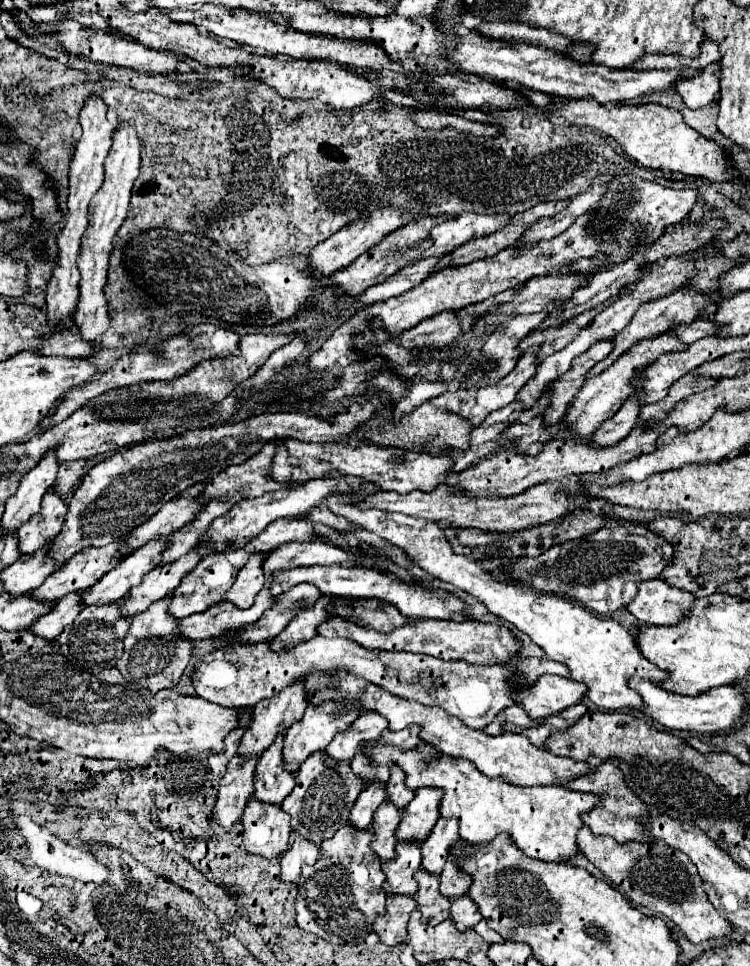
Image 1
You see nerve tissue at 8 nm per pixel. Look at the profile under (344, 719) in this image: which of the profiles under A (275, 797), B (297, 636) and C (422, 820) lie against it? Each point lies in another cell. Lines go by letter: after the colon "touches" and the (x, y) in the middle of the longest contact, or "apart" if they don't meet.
A: touches (282, 758)
B: apart
C: apart

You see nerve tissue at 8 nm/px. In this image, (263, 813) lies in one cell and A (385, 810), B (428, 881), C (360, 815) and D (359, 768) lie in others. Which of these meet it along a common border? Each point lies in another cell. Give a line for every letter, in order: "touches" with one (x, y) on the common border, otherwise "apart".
A: apart
B: apart
C: apart
D: apart

